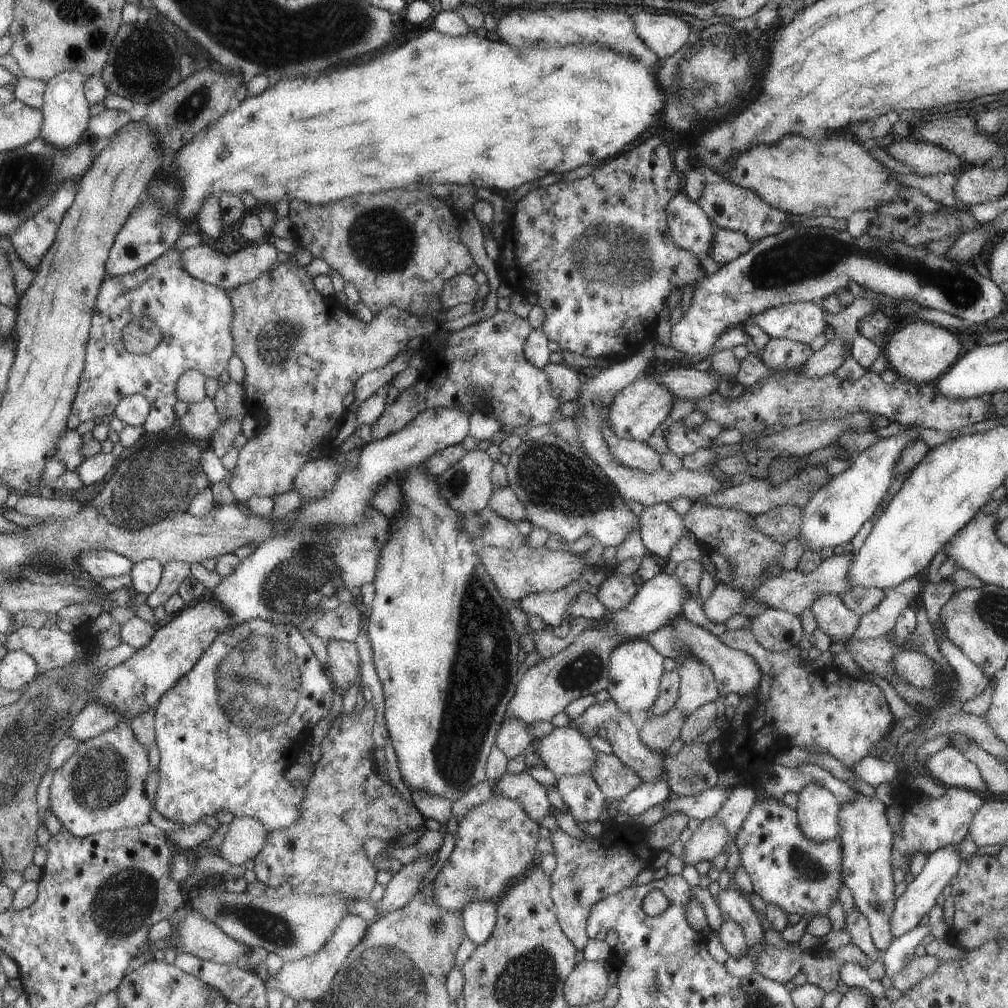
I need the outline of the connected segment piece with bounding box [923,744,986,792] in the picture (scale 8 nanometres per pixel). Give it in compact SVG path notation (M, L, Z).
M951 744L930 756L924 762L923 768L927 776L948 786L963 787L976 792L986 791L986 784L979 769Z

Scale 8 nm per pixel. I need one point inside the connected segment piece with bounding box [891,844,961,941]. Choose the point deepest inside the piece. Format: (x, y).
(920, 896)

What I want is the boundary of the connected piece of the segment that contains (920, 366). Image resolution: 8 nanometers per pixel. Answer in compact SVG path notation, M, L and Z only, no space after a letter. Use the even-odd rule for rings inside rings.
M916 320L916 322L906 324L902 330L891 330L881 347L882 354L888 360L887 366L897 375L908 378L915 384L924 384L924 382L935 383L936 378L940 378L952 367L952 364L956 363L962 344L956 338L954 331L950 332L934 323Z

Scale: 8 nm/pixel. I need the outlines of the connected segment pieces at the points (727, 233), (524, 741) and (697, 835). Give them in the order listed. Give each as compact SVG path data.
M720 229L716 232L712 250L707 254L716 263L726 265L748 252L753 246L752 240L748 240L746 234L742 234L738 230Z
M506 716L503 728L500 728L499 739L496 740L496 747L504 752L508 760L511 760L520 753L524 753L526 746L532 740L529 728L526 728L526 724L522 720Z
M718 816L704 820L684 843L682 864L695 866L701 861L712 861L730 840L732 838Z

